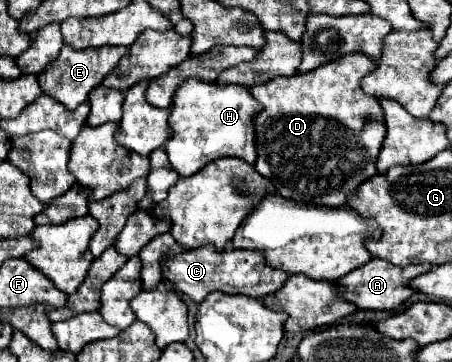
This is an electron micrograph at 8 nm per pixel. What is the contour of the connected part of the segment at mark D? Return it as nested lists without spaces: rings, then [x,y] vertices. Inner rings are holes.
[[[352,52],[336,62],[328,62],[314,72],[296,74],[292,78],[274,78],[268,84],[252,86],[252,96],[264,106],[256,116],[256,170],[266,176],[288,200],[302,200],[304,204],[320,206],[346,206],[348,196],[356,188],[378,174],[376,160],[386,136],[384,112],[376,96],[368,96],[360,88],[360,80],[376,70],[376,62],[362,52]]]

